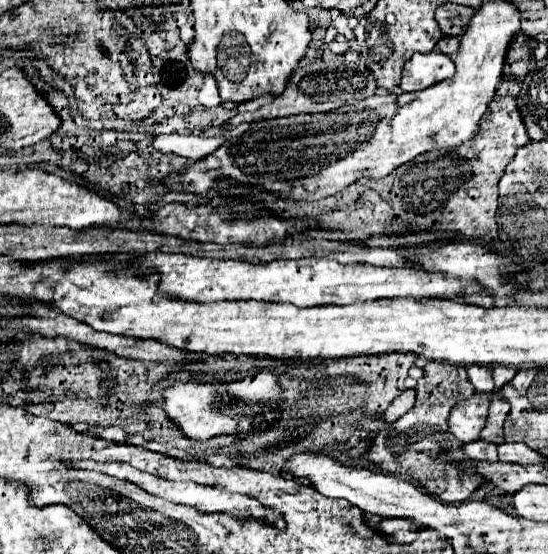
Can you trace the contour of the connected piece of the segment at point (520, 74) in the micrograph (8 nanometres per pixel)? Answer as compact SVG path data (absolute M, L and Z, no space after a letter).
M506 54L506 64L504 64L504 76L506 78L524 78L528 74L530 68L524 68L524 64L520 64L520 60L516 60L516 64L508 64L508 54Z

